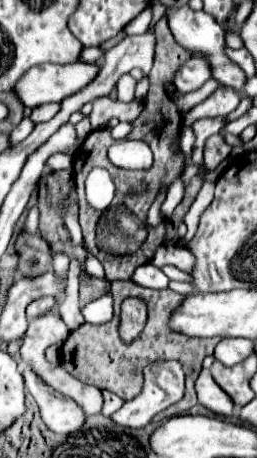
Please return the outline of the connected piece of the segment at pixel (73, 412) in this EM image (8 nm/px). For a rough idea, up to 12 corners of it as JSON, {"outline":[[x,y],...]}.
{"outline":[[29,365],[25,387],[35,397],[45,425],[71,435],[87,415],[75,401],[51,389]]}

